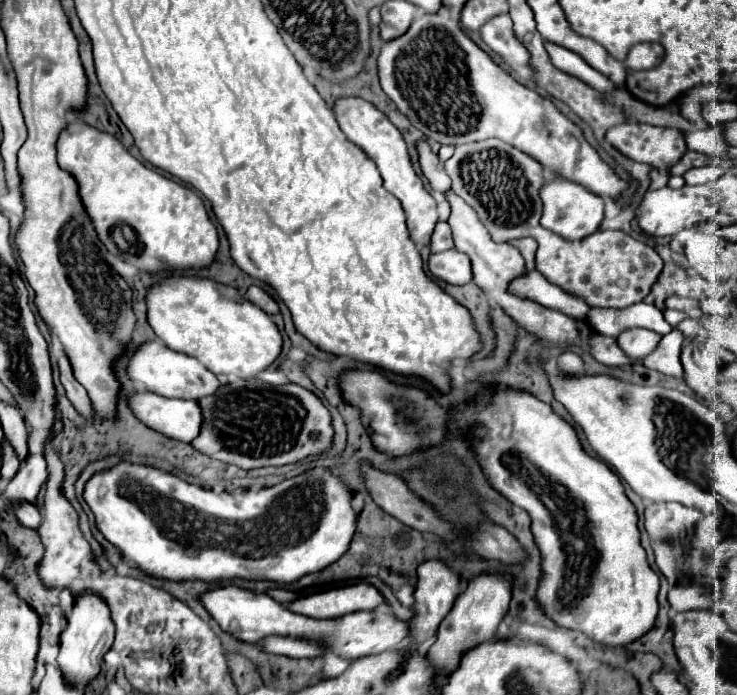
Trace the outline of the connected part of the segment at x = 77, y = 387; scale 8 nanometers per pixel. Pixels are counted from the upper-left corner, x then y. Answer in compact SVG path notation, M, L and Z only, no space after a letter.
M62 355L58 359L58 367L60 367L60 381L66 389L66 397L70 399L70 403L74 405L74 409L86 419L86 421L94 421L94 409L92 409L92 403L88 399L88 393L86 389L74 379L72 375L72 367L70 367L70 361Z

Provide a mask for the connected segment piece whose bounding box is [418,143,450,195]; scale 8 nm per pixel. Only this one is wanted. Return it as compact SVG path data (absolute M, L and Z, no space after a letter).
M420 143L418 145L418 151L420 151L420 165L422 165L422 173L426 175L426 179L430 181L434 193L438 195L446 195L450 191L450 179L444 171L444 165L442 161L438 159L438 155L434 155L430 151L430 145L428 143Z

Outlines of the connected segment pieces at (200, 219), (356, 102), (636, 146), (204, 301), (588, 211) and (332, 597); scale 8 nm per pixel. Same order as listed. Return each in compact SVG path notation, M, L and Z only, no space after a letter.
M68 125L58 139L58 163L76 177L82 203L114 257L152 275L214 263L220 241L204 203L184 185L142 165L112 135L88 125Z
M348 97L348 99L338 99L334 105L334 115L338 119L338 125L342 127L344 135L356 143L378 167L382 179L384 179L384 189L392 193L396 199L400 199L404 211L406 211L406 223L412 241L416 243L418 249L430 247L430 239L434 233L434 227L438 223L438 209L436 209L436 199L424 189L422 179L416 175L406 141L402 133L388 121L388 117L378 111L372 103L360 99L360 97Z
M620 125L610 129L606 139L630 159L654 165L664 173L686 151L678 129L658 129L654 125Z
M182 277L170 285L154 285L146 297L148 323L174 351L196 357L214 375L252 379L274 365L282 353L282 333L276 323L234 287L210 279Z
M552 177L552 181L542 187L540 197L544 201L542 225L546 229L554 231L556 235L564 237L566 241L582 241L582 239L586 239L588 235L598 231L598 227L600 227L600 223L604 219L604 201L598 195L586 191L584 187L580 187L576 183L564 181L560 177Z
M354 583L314 593L310 597L294 601L288 607L300 615L316 619L332 619L352 611L370 611L376 609L378 605L384 605L384 597L376 587L368 583Z

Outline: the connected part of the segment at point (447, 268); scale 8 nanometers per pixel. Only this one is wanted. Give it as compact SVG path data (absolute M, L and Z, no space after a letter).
M456 249L432 255L428 261L428 267L434 277L452 285L466 285L472 281L470 257Z

